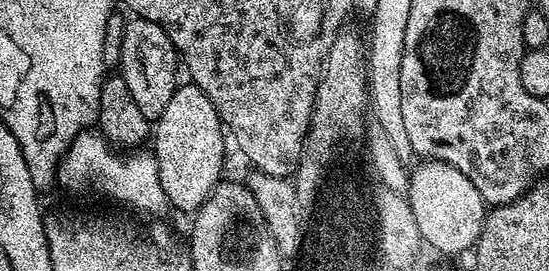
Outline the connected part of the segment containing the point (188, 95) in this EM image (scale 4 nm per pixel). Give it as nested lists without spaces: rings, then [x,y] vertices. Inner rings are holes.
[[[192,84],[178,85],[171,100],[167,100],[167,108],[156,119],[151,152],[157,157],[166,203],[186,216],[192,215],[222,181],[225,169],[223,123],[215,104],[211,104],[200,88]]]

